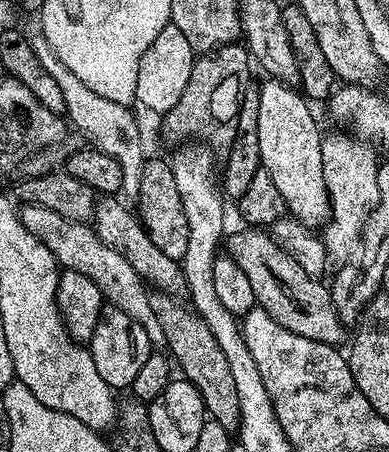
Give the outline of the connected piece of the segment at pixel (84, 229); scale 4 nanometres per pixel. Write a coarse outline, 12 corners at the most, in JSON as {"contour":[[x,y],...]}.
{"contour":[[21,204],[20,222],[64,269],[164,345],[149,286],[91,224]]}

